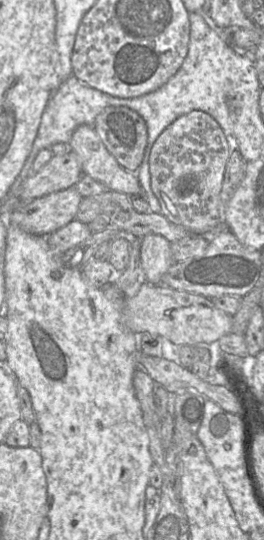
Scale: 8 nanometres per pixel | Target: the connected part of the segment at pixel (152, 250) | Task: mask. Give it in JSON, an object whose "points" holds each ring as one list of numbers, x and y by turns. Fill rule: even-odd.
{"points":[[156,234,145,235,140,239,140,256,147,282,159,285,163,275,175,264,171,242]]}

